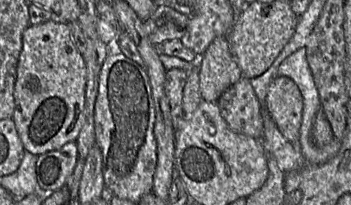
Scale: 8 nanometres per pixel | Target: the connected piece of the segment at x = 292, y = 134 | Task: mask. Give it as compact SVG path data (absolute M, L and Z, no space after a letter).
M289 77L275 78L266 94L266 108L284 138L298 147L303 112L303 97Z

